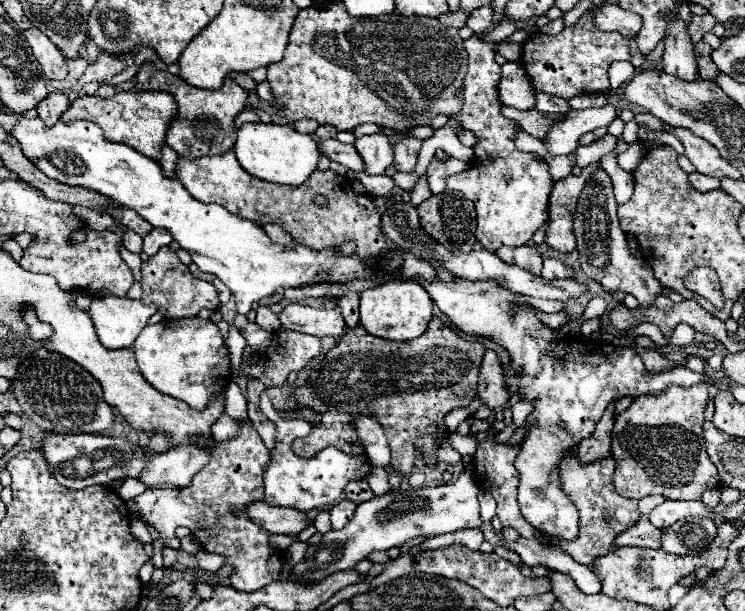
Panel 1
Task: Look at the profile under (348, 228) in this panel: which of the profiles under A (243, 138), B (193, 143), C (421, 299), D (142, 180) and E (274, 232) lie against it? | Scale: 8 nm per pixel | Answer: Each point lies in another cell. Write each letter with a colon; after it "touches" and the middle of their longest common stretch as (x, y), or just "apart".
A: touches (265, 180)
B: touches (206, 156)
C: apart
D: touches (217, 204)
E: touches (282, 228)

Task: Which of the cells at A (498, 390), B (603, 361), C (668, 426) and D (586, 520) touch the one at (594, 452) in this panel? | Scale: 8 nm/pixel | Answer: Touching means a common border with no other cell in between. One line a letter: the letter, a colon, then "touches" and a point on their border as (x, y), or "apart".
A: apart
B: touches (595, 426)
C: touches (611, 436)
D: touches (589, 462)

